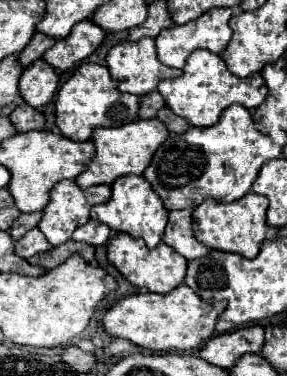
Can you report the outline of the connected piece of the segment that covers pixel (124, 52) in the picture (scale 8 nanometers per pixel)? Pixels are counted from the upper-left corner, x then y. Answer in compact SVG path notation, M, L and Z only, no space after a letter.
M143 38L139 42L121 42L121 44L113 46L107 52L107 68L113 76L113 80L117 82L119 92L127 92L127 94L135 94L135 96L143 96L143 94L155 90L157 84L165 78L179 78L183 74L181 70L169 68L159 62L157 48L151 38Z

